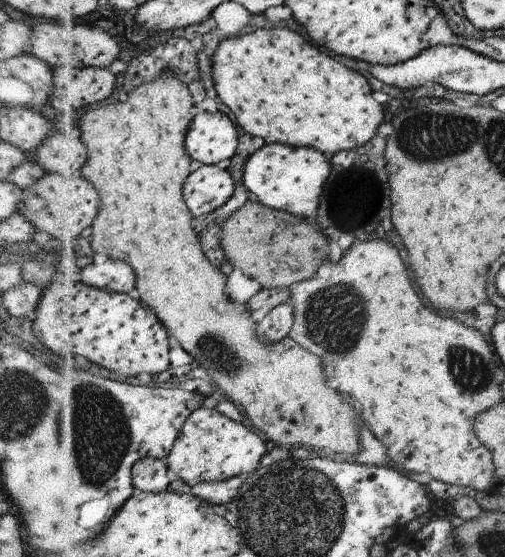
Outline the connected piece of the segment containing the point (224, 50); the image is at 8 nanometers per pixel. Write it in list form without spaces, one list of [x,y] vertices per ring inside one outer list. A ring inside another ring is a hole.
[[[259,28],[259,31],[255,31],[255,33],[249,33],[249,35],[243,35],[243,37],[235,37],[235,39],[227,39],[227,41],[221,42],[214,55],[214,73],[215,86],[220,99],[234,112],[238,122],[247,132],[254,135],[254,137],[257,137],[257,135],[263,137],[267,144],[281,142],[299,147],[311,146],[331,157],[334,153],[359,148],[363,144],[367,144],[367,141],[373,139],[379,123],[385,117],[383,107],[375,99],[371,99],[371,87],[367,85],[367,81],[365,81],[365,77],[361,73],[357,73],[353,69],[345,69],[343,63],[335,61],[325,51],[313,47],[301,33],[291,31],[291,29]]]

